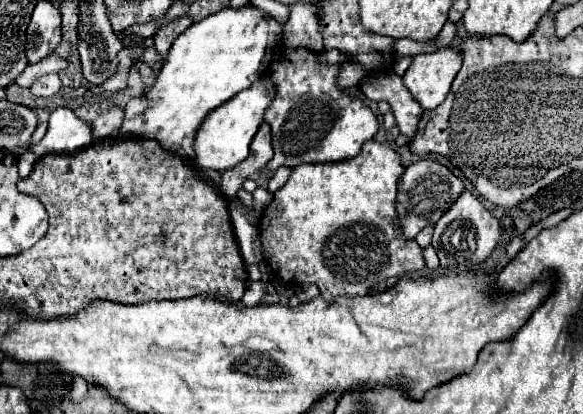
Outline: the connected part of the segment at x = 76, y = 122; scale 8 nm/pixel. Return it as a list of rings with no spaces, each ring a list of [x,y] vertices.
[[[56,107],[48,121],[48,131],[40,143],[32,147],[20,145],[16,155],[24,155],[26,151],[34,153],[36,157],[44,157],[48,153],[74,153],[84,147],[92,145],[92,131],[82,119],[74,115],[68,107]]]

